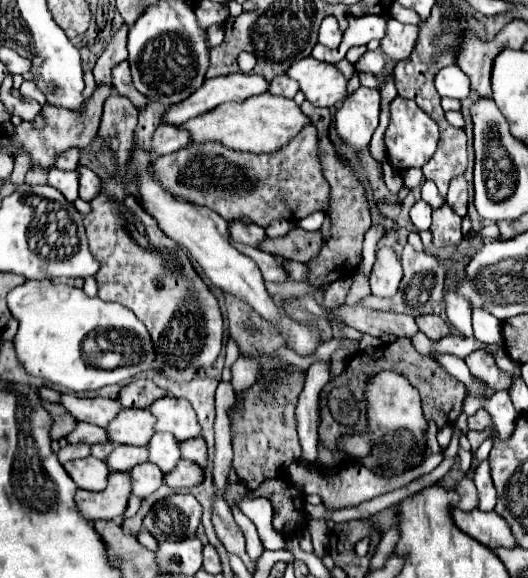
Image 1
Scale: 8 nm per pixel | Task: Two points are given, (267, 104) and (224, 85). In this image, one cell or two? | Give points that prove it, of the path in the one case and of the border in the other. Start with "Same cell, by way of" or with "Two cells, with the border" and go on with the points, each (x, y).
Two cells, with the border (183, 125), (191, 120), (191, 118), (206, 114), (221, 104), (244, 102), (253, 96), (263, 95), (269, 91)

